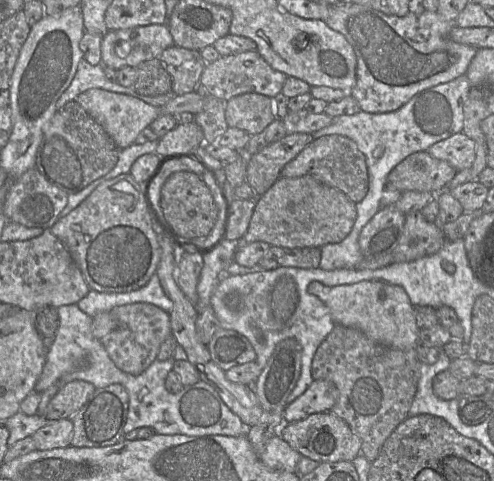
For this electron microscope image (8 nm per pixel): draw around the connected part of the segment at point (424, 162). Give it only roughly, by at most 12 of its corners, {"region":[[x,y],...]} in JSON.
{"region":[[428,151],[390,171],[386,187],[439,193],[457,170]]}

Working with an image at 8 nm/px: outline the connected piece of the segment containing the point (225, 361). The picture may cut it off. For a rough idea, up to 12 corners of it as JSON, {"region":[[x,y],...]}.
{"region":[[217,330],[207,344],[224,371],[256,360],[251,343]]}

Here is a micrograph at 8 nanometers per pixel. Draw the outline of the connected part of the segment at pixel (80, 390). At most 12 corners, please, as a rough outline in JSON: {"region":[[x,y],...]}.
{"region":[[79,380],[62,385],[50,400],[45,419],[71,418],[95,390]]}

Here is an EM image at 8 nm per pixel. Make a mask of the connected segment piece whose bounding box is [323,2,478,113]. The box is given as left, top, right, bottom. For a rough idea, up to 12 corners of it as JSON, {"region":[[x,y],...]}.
{"region":[[329,5],[361,110],[399,109],[478,48],[437,12]]}

